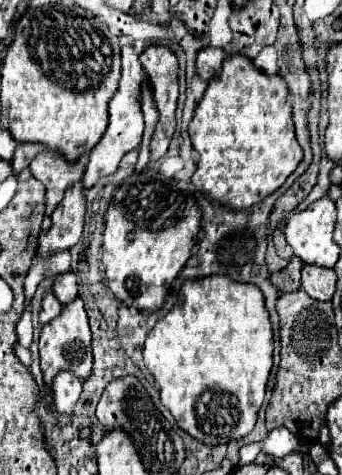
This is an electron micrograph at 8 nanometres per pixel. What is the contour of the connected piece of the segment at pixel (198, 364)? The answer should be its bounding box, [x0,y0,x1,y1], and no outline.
[143,276,273,446]

